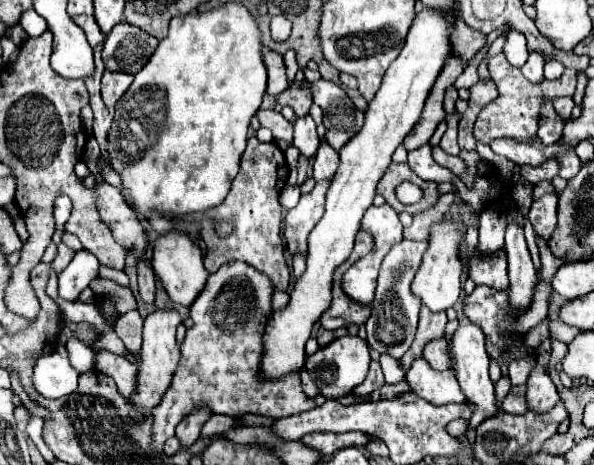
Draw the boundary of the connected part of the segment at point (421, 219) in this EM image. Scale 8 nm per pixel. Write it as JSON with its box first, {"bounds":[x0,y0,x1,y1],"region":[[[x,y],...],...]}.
{"bounds":[404,194,456,240],"region":[[[444,194],[432,208],[414,214],[412,226],[410,226],[410,228],[404,228],[404,238],[410,238],[410,240],[428,240],[430,224],[442,220],[442,216],[448,214],[450,204],[452,204],[454,200],[456,200],[456,198],[454,198],[452,194]]]}

